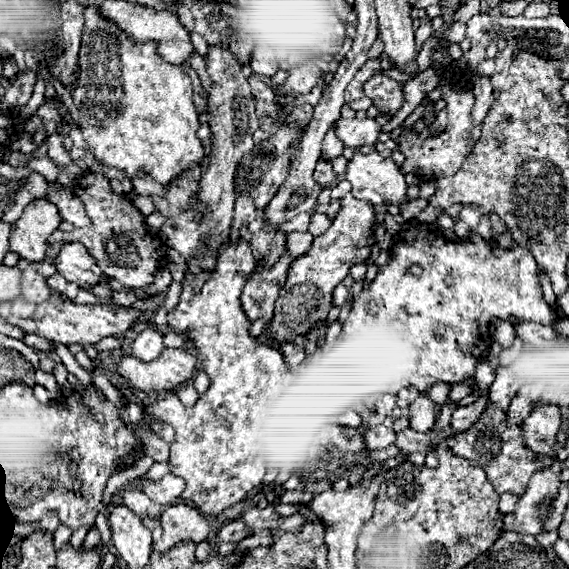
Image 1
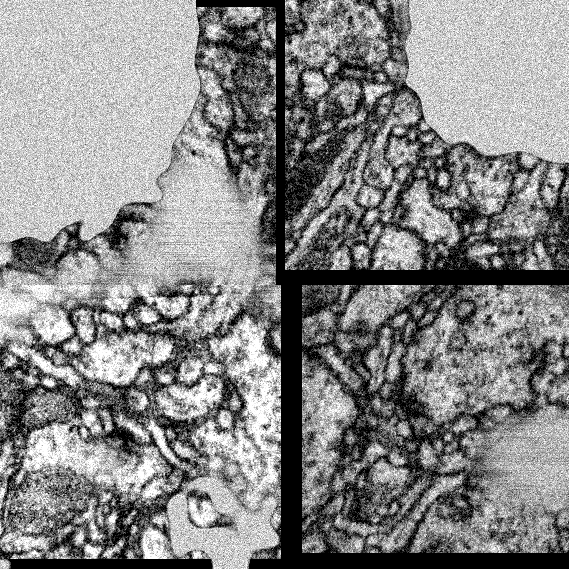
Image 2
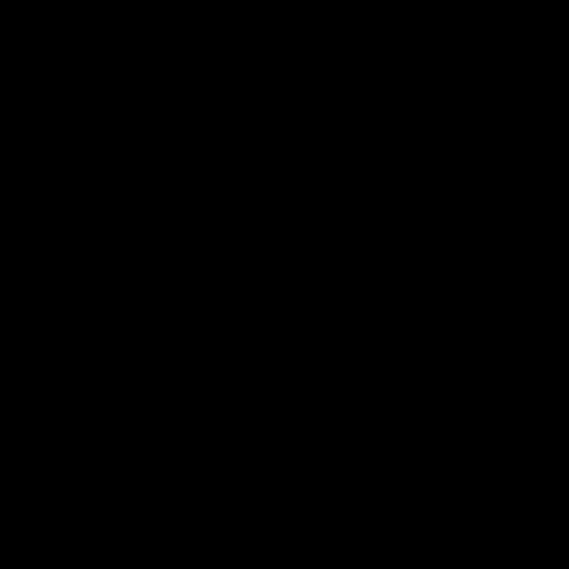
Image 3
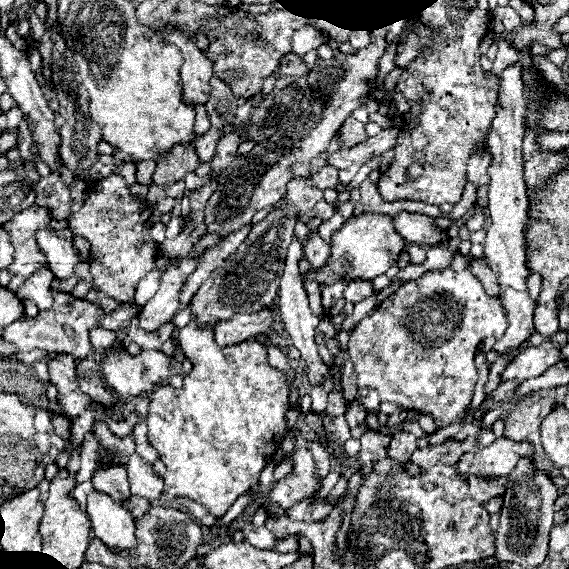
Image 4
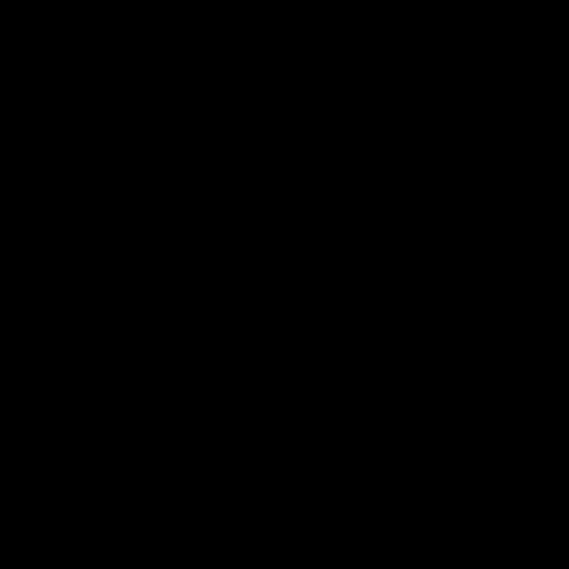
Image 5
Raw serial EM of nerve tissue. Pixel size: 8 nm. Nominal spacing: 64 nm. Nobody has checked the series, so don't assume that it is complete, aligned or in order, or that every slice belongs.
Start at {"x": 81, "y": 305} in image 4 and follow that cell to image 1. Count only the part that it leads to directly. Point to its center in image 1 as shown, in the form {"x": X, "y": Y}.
{"x": 60, "y": 320}

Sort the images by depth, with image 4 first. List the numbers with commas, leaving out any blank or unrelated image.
4, 2, 1

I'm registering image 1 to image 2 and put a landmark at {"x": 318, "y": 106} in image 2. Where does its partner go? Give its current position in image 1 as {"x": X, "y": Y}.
{"x": 273, "y": 84}

